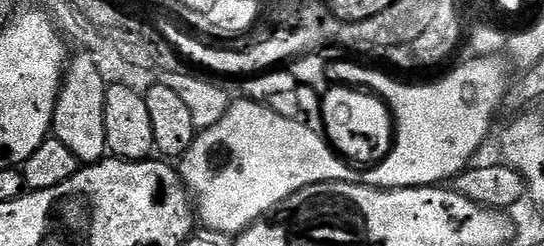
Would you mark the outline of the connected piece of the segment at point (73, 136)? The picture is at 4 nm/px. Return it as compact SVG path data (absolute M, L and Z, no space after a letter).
M81 52L78 58L68 63L61 84L61 95L57 97L57 107L53 113L52 137L63 140L63 145L75 152L78 163L100 162L106 157L107 128L105 127L106 84L99 74L91 56Z

